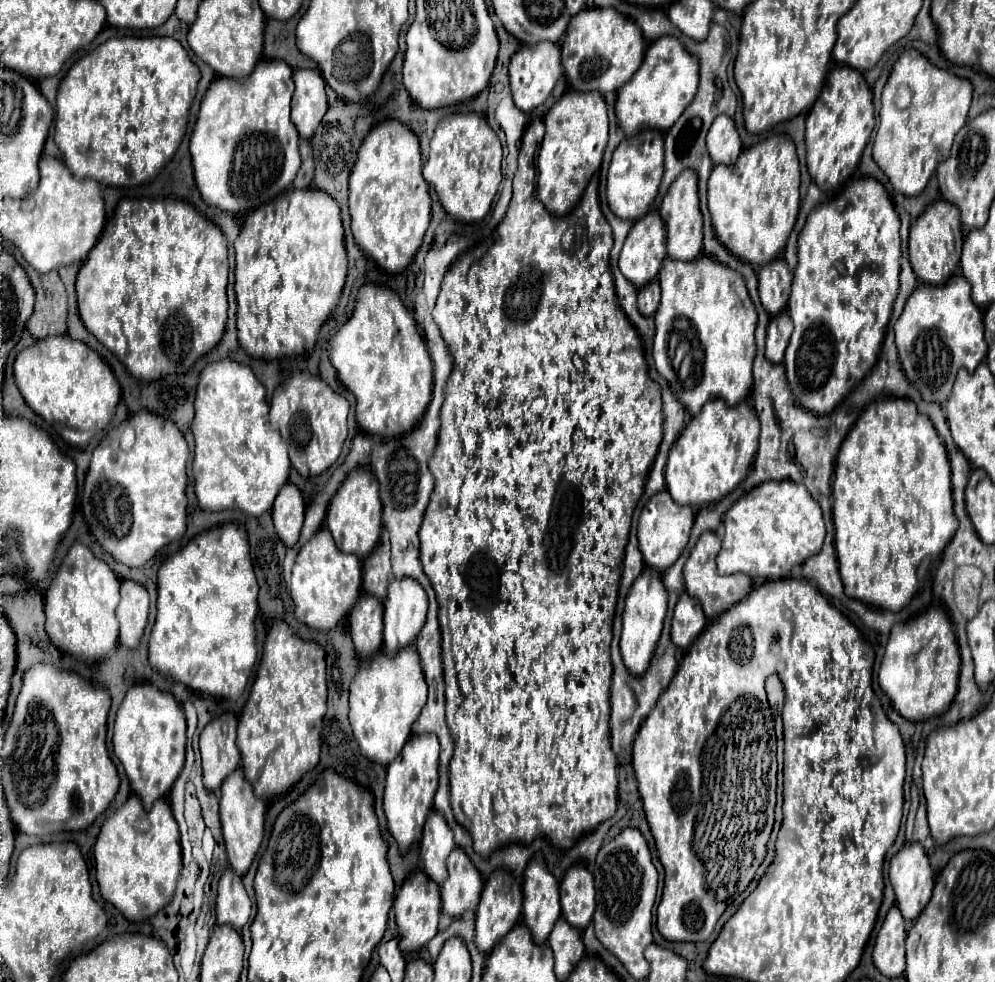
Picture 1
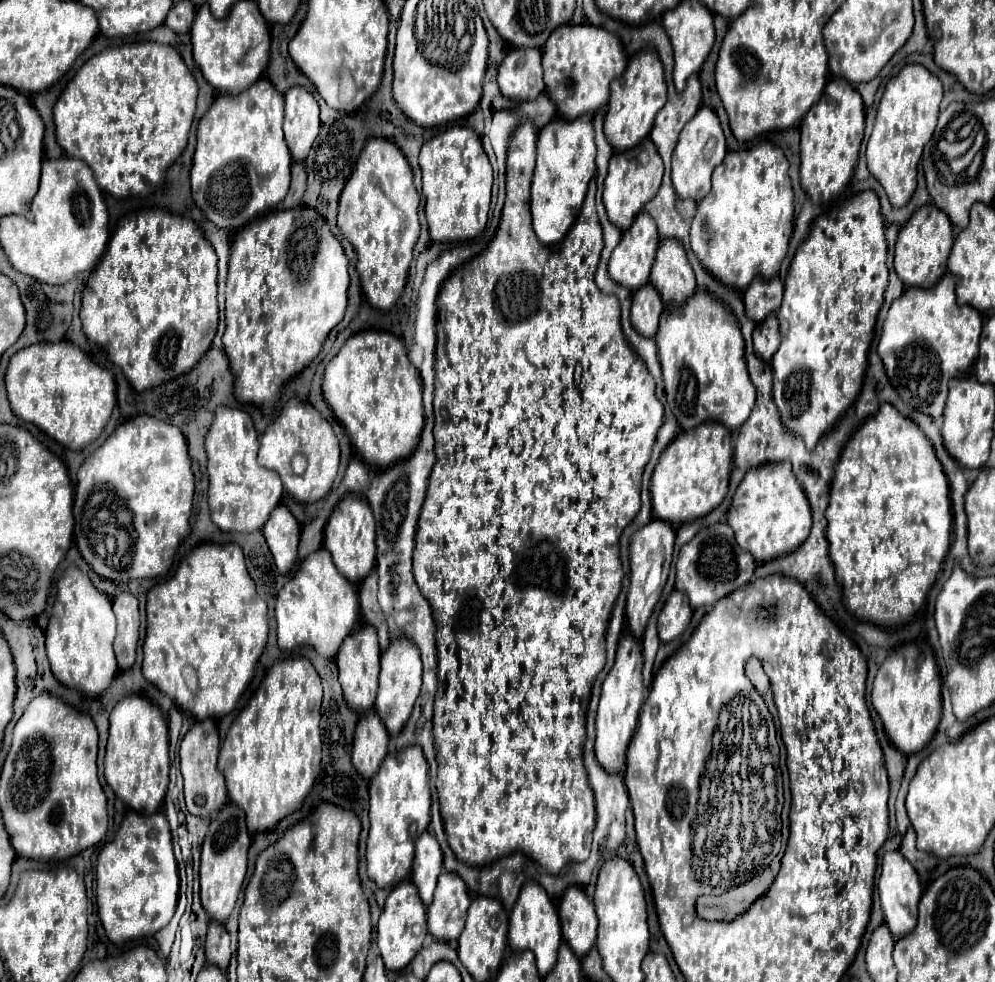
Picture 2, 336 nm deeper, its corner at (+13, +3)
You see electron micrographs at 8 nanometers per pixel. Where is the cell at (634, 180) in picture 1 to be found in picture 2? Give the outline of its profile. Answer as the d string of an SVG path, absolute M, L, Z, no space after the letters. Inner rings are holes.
M645 139L641 145L625 153L615 153L611 157L609 175L605 179L605 189L603 189L603 203L611 223L615 223L621 231L631 227L635 215L639 215L639 211L643 211L651 195L659 191L661 177L663 177L663 161L655 151L655 145L651 143L651 139Z

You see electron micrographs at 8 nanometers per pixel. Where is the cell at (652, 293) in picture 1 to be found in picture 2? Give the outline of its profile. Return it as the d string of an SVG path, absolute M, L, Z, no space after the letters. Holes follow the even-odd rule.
M647 285L633 293L633 307L631 307L631 323L635 331L647 335L649 339L655 337L655 329L659 329L659 315L663 313L663 301L655 287Z

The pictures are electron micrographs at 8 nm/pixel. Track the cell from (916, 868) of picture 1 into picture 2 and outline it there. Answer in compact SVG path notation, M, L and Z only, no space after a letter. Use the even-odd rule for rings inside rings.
M891 851L891 853L883 855L877 889L879 889L881 909L883 909L885 923L887 923L889 931L897 939L911 933L915 929L915 923L917 923L917 905L921 899L921 883L919 883L919 877L917 877L913 865L899 851Z

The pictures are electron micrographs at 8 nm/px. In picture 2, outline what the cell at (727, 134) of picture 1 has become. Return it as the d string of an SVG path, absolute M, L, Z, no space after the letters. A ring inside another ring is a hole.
M701 107L695 113L695 117L683 127L679 135L679 143L675 147L673 175L671 175L675 195L679 199L693 199L693 201L703 199L703 195L711 191L711 173L723 161L725 155L727 155L727 147L725 147L725 135L721 123L709 107Z

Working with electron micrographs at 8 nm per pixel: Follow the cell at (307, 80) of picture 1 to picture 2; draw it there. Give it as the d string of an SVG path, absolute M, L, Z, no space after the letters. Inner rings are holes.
M293 87L285 93L285 143L295 161L303 161L319 133L319 105L305 87Z

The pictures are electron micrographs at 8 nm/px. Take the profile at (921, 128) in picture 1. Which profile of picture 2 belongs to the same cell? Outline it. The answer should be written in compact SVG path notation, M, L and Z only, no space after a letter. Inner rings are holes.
M905 65L885 87L877 107L875 127L867 143L867 167L871 175L883 185L893 207L907 205L917 187L917 163L923 155L925 143L933 135L941 97L941 81L923 65Z

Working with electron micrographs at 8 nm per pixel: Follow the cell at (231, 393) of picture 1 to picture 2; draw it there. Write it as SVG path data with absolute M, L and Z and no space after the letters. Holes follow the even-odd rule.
M217 407L213 425L205 437L205 449L209 457L209 505L213 523L217 523L221 531L251 533L261 529L279 505L283 487L275 471L259 467L257 463L259 435L251 417L235 407Z

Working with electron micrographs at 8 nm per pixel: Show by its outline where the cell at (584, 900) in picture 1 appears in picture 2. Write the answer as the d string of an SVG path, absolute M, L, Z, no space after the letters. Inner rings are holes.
M569 887L559 905L563 941L583 959L597 939L597 913L583 889Z

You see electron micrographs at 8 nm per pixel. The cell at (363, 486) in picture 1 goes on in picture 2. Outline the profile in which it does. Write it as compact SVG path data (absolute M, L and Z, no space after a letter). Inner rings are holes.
M345 495L325 527L325 549L331 551L335 567L339 573L351 579L351 583L361 583L367 577L367 571L375 567L375 517L369 503L359 495Z

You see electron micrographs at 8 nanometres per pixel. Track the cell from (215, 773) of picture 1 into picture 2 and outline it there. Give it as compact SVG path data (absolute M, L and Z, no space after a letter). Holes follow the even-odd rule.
M205 719L195 723L189 733L181 741L181 773L185 779L185 805L187 811L195 817L211 817L213 813L227 803L227 791L223 783L223 775L217 771L217 755L219 755L219 733L215 719Z

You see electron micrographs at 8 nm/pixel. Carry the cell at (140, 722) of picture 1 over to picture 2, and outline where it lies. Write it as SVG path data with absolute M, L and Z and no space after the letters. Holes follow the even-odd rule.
M129 695L111 713L105 753L105 779L113 793L139 815L153 815L163 803L169 783L169 735L163 713L141 695Z

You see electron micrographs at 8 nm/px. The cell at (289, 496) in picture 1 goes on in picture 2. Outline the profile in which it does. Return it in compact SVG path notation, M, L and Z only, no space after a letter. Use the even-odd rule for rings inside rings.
M279 505L263 527L263 535L281 573L289 573L297 561L297 545L301 527L285 505Z

